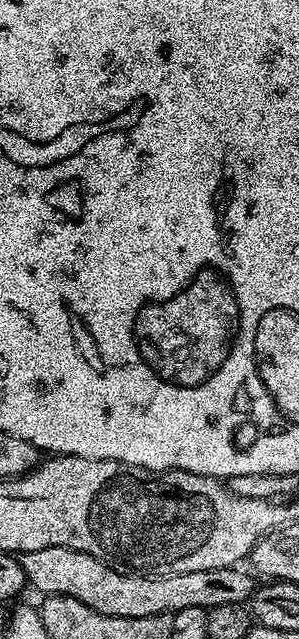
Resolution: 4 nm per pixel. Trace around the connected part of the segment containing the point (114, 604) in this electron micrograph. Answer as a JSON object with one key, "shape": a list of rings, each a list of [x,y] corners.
{"shape":[[[67,547],[23,551],[20,562],[27,584],[43,591],[43,596],[66,595],[70,599],[79,599],[88,605],[88,609],[108,617],[156,617],[173,615],[180,609],[245,604],[256,590],[255,576],[249,570],[241,571],[243,568],[238,565],[224,569],[200,569],[200,573],[135,575],[128,571],[118,571],[88,553]]]}

